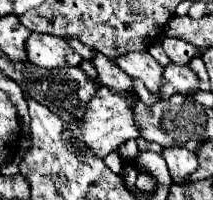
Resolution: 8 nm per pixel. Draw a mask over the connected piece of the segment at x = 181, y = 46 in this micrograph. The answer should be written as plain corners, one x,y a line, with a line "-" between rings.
165,37
163,39
163,49
169,55
169,59
177,65
187,65
195,55
197,55
197,47
191,45
185,39
177,39
177,37

